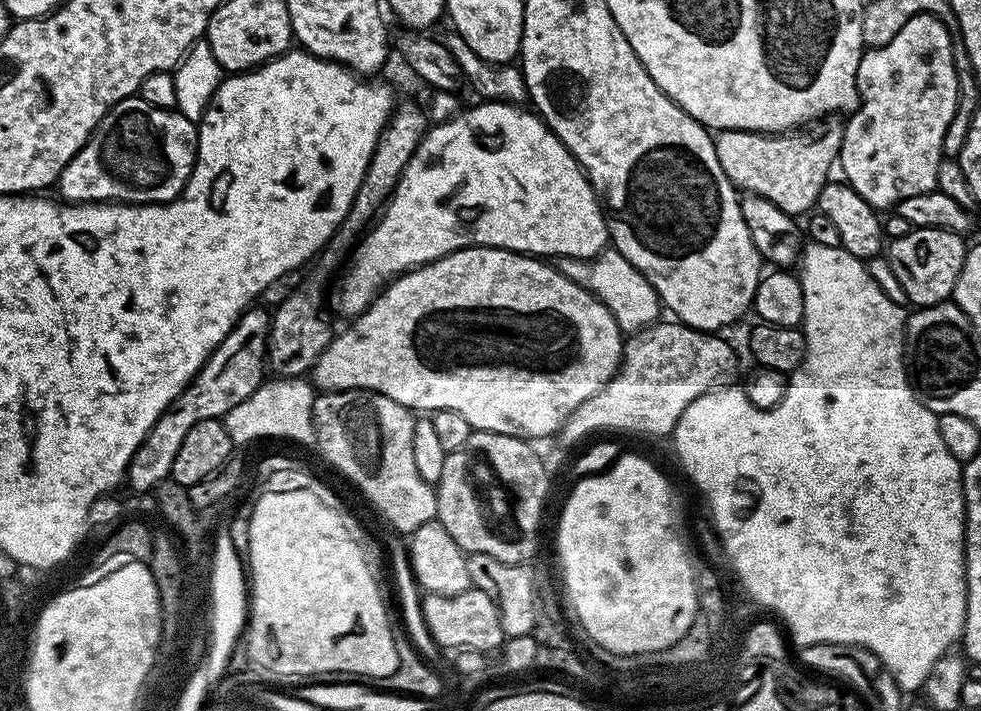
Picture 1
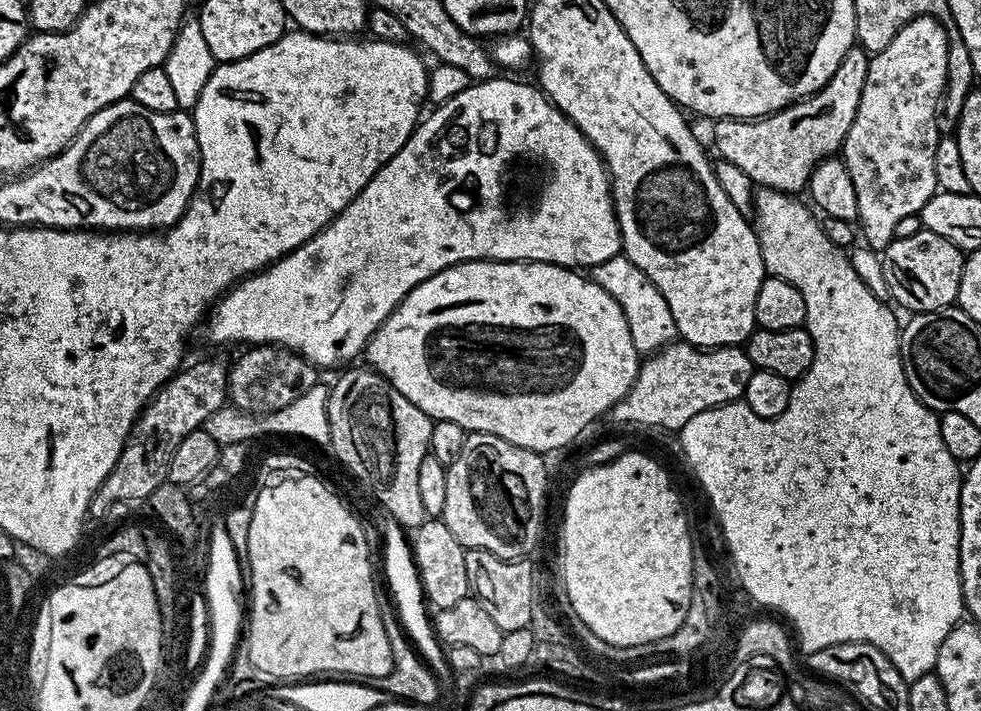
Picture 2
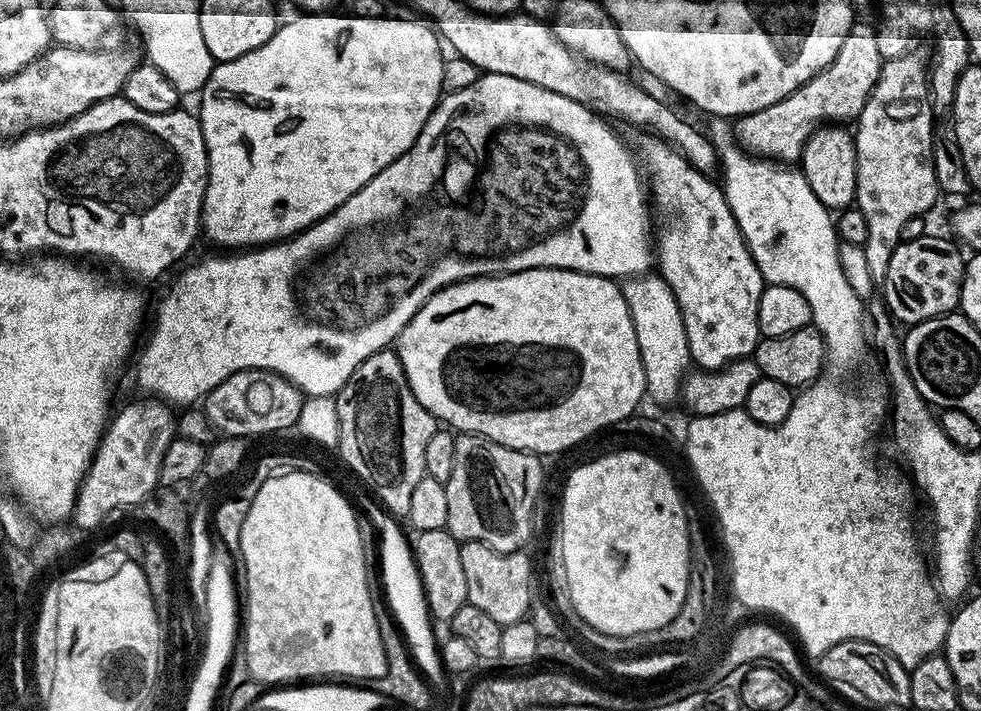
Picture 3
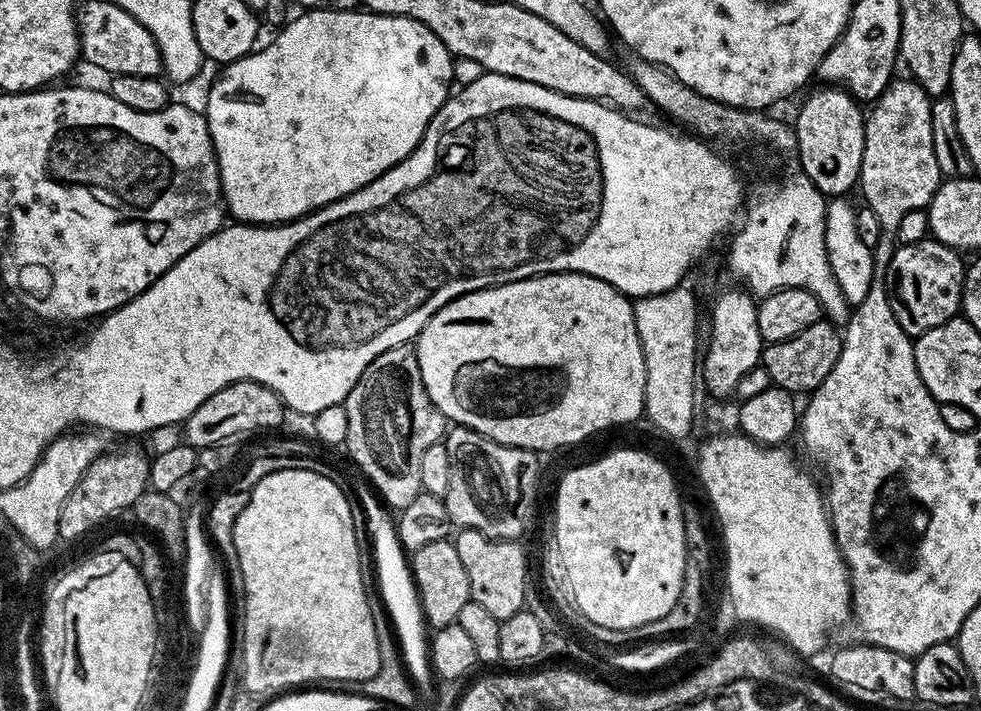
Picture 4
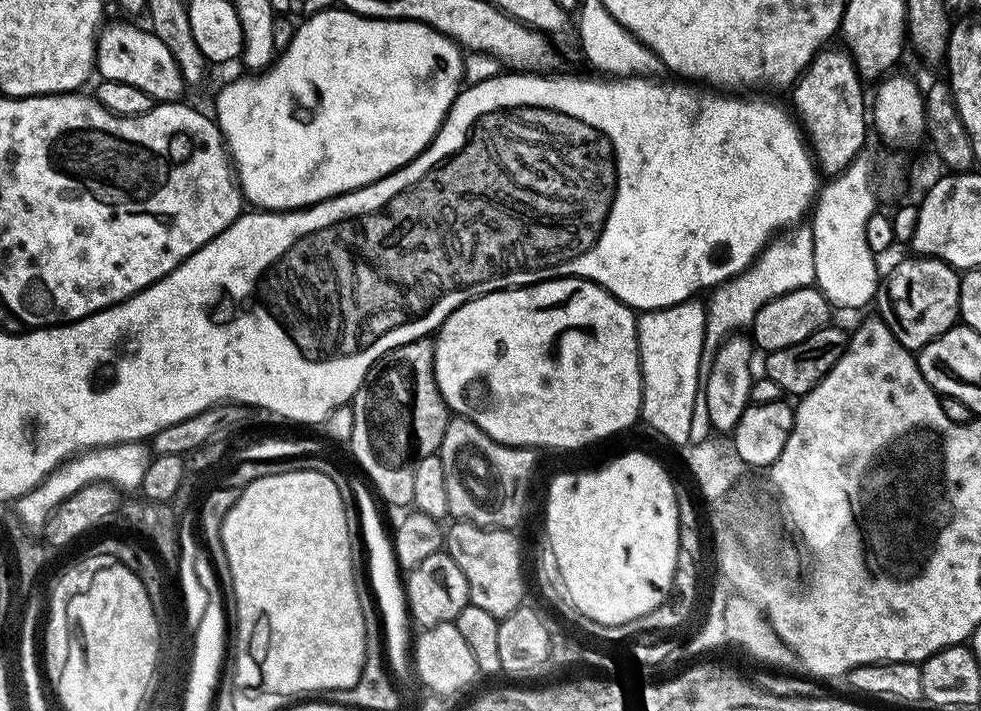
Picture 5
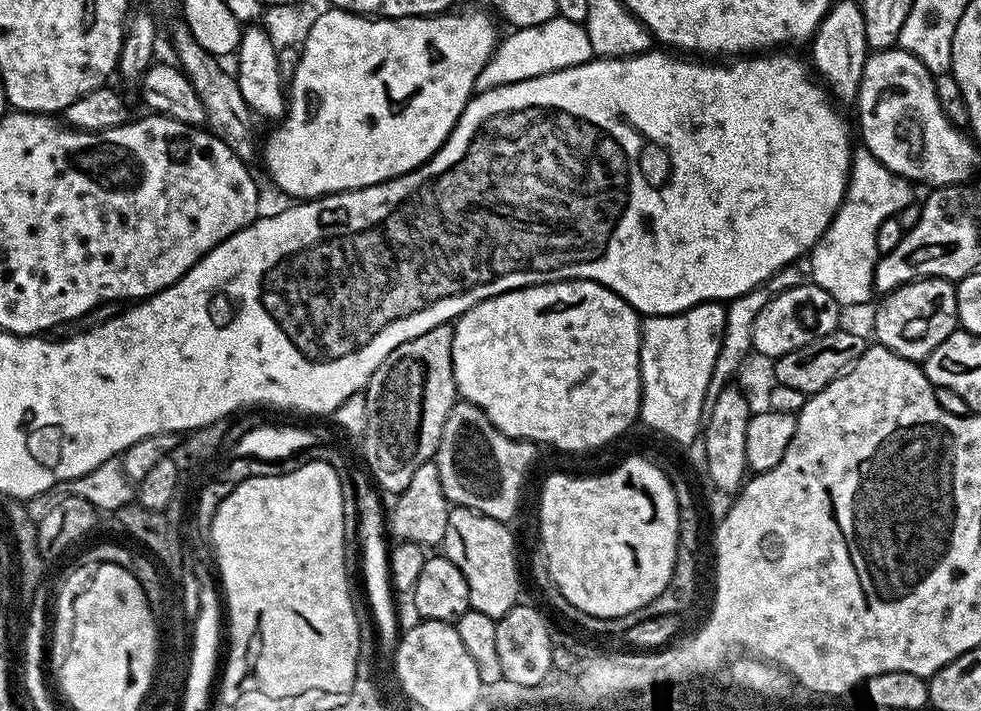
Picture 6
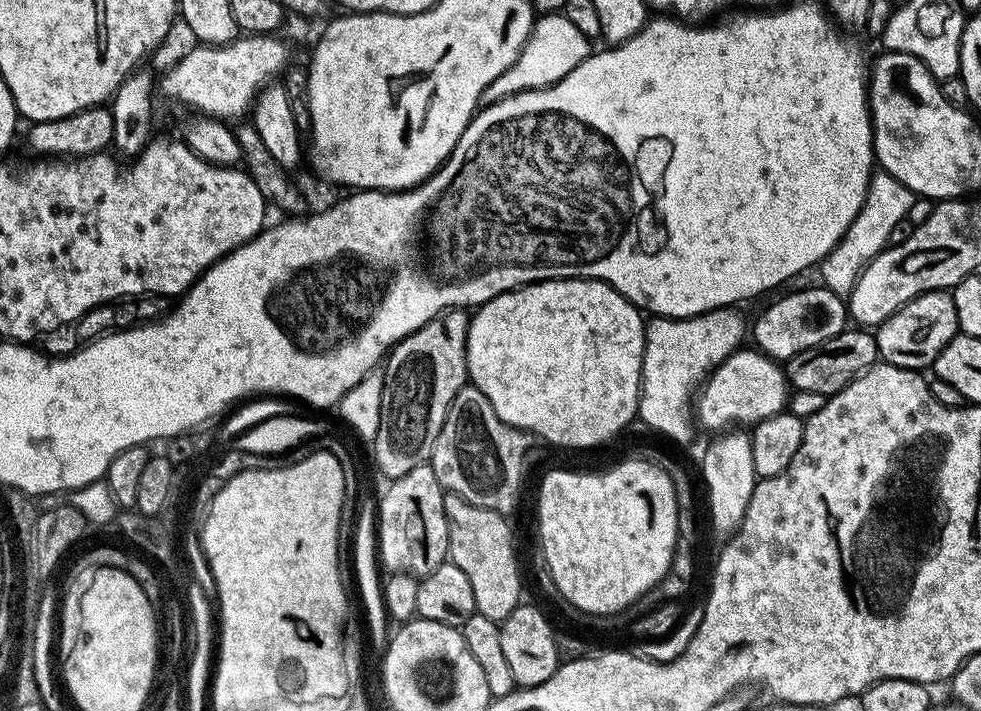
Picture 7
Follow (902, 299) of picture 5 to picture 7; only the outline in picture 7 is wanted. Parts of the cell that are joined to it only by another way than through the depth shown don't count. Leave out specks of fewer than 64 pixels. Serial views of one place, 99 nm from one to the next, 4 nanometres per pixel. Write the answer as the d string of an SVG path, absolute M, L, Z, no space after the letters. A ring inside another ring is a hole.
M937 290L927 292L902 305L886 322L875 329L876 350L879 359L886 364L911 368L913 370L931 369L938 354L942 354L950 341L960 332L958 310L952 301L952 292Z

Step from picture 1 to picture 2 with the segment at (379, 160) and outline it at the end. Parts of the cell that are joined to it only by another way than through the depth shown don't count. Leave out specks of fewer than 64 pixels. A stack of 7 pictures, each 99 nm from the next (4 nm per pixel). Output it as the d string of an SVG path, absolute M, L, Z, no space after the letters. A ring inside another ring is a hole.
M257 344L244 350L244 353L232 362L228 375L228 395L231 403L240 411L249 414L267 414L277 412L290 402L302 398L318 382L318 369L299 352L291 348L282 348L275 344Z

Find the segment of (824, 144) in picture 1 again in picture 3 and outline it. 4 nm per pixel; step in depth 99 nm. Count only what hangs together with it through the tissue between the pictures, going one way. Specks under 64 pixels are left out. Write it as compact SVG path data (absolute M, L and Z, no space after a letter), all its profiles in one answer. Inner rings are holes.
M853 23L830 66L823 68L810 82L798 86L794 94L757 112L739 117L734 124L736 143L745 152L769 162L796 162L803 157L806 142L821 126L840 126L860 119L862 106L878 82L885 60L878 50L877 25Z

